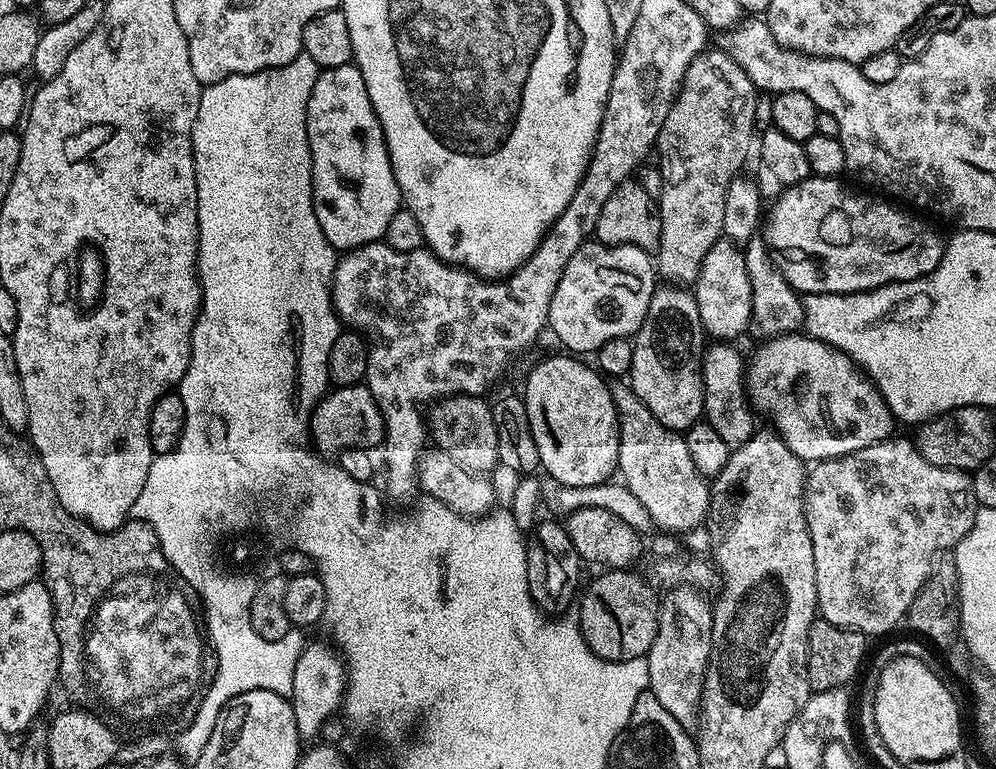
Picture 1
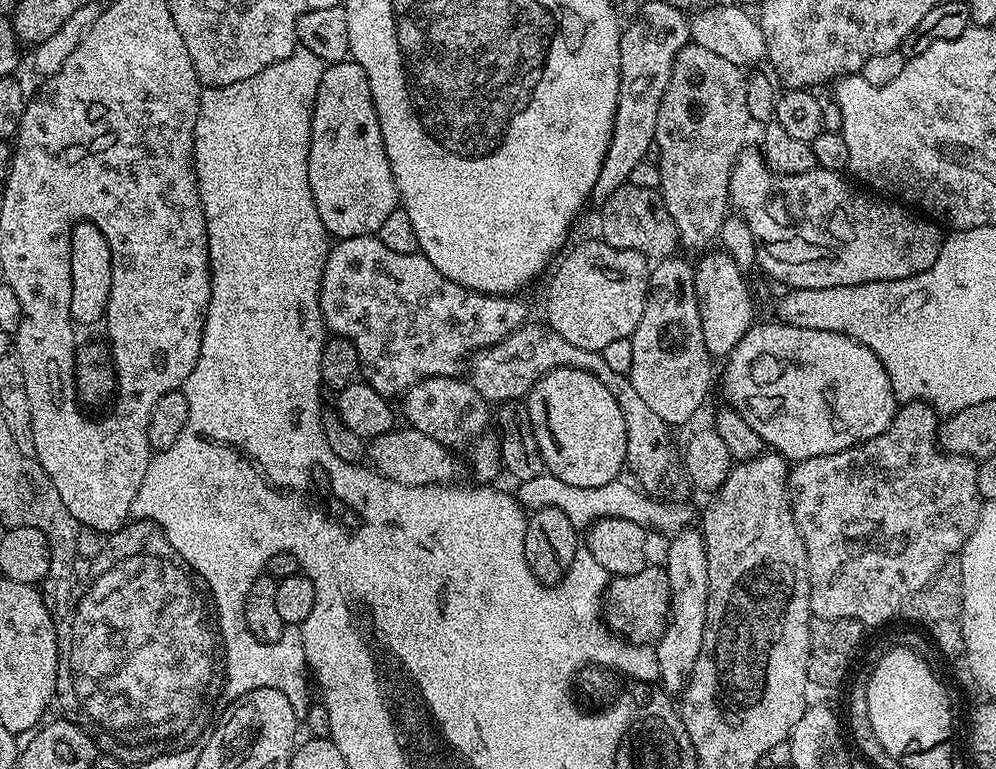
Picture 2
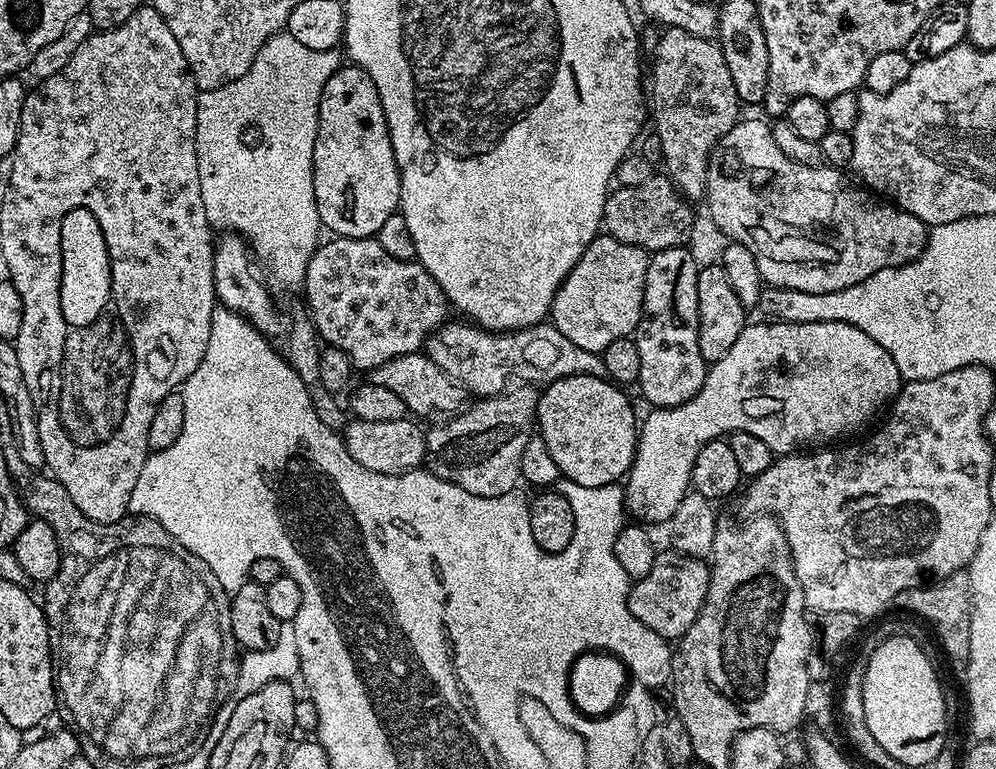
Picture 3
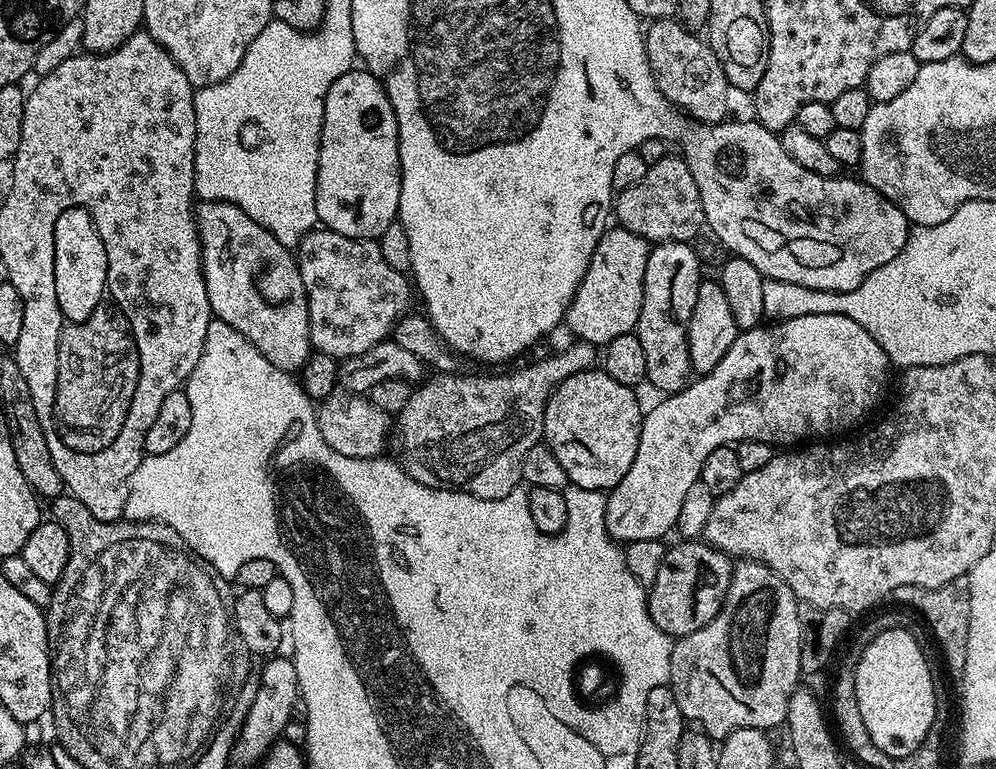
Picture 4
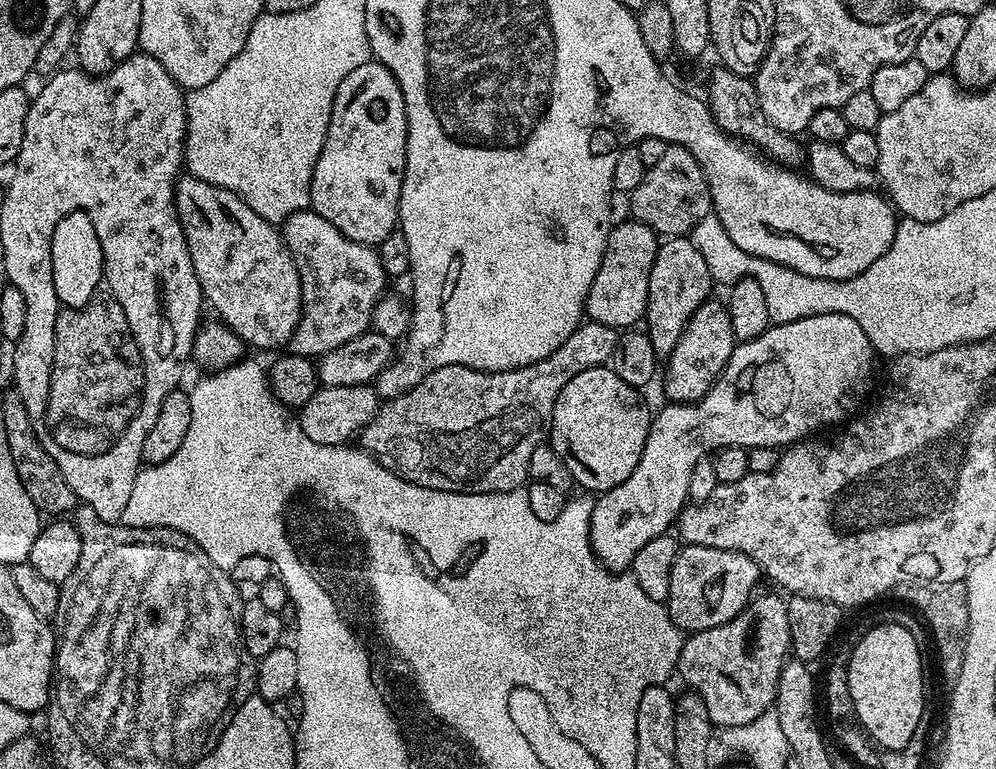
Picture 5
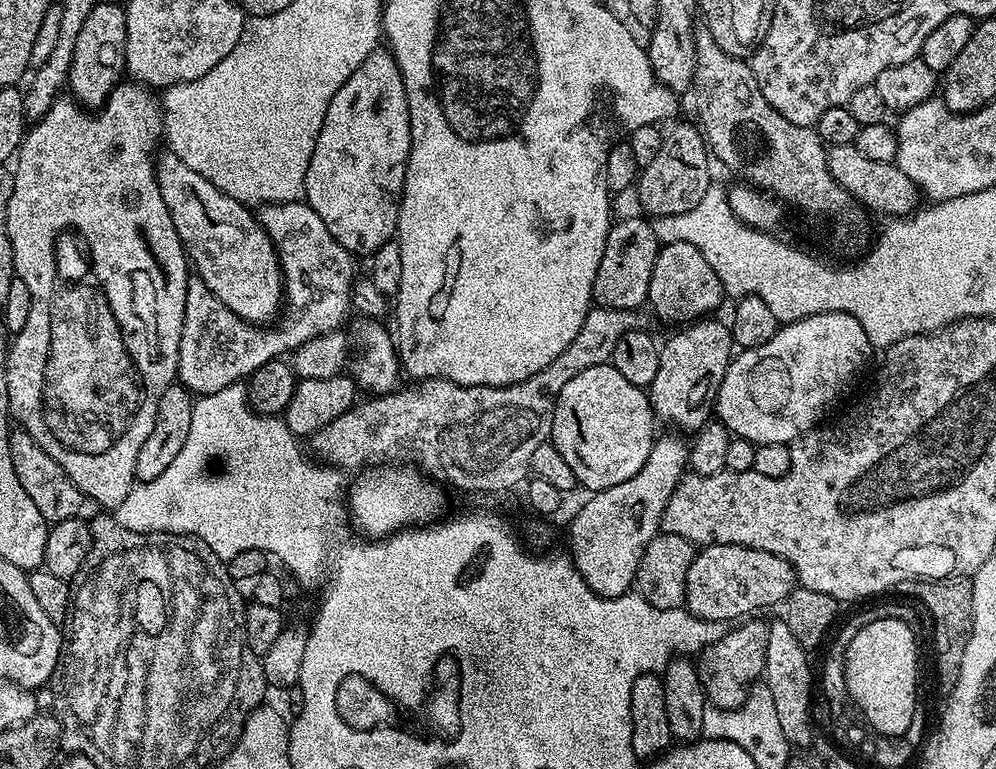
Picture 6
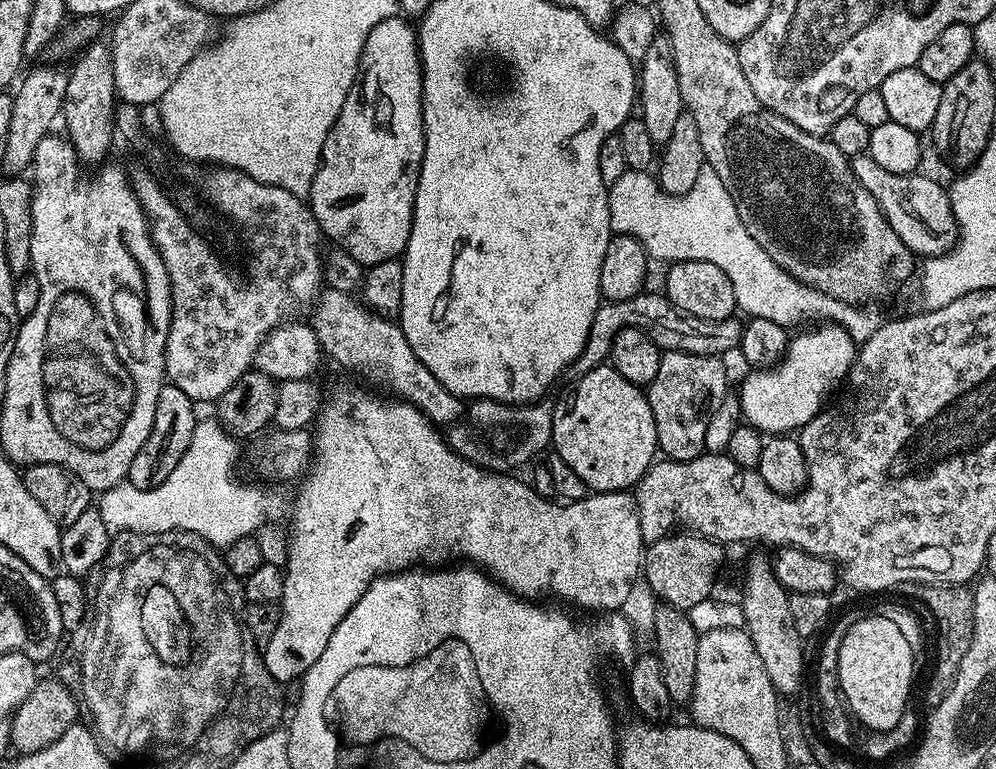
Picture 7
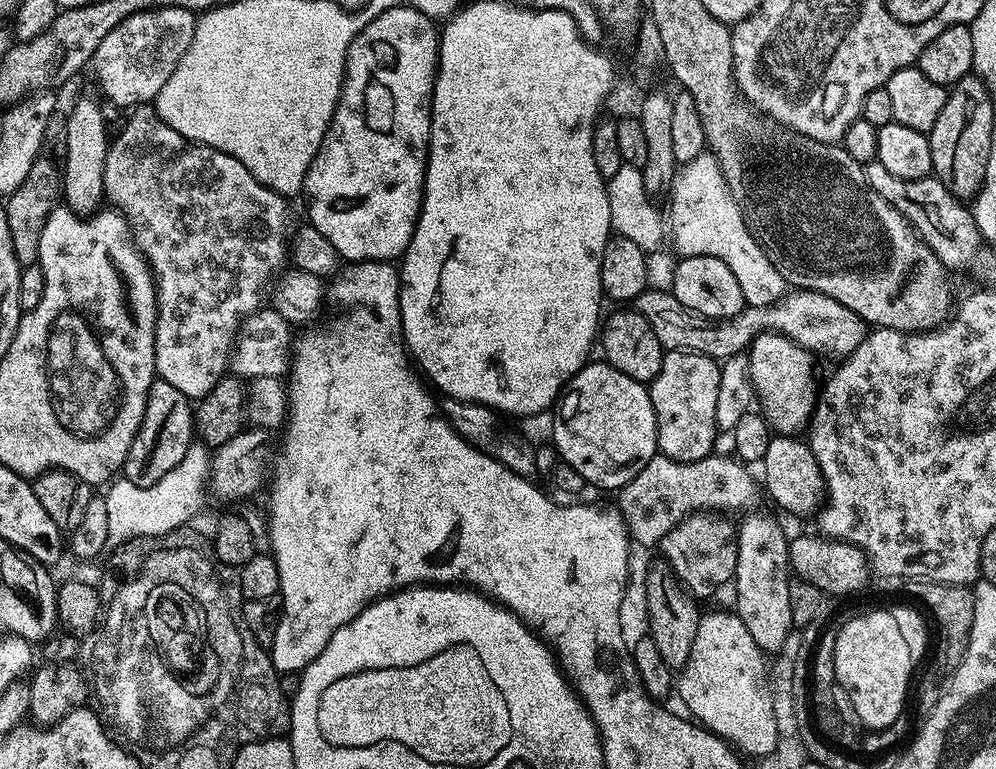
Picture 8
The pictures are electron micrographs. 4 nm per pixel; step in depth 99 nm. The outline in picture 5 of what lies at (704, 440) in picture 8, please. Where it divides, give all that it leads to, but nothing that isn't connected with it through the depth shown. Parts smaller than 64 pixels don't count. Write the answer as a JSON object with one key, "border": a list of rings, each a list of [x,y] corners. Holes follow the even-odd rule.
{"border":[[[716,298],[705,300],[702,306],[698,306],[698,310],[694,310],[694,314],[688,319],[688,325],[681,332],[678,342],[666,357],[668,365],[665,368],[663,365],[662,380],[664,376],[664,392],[668,395],[667,399],[674,404],[695,404],[696,401],[702,399],[711,390],[717,376],[728,365],[730,354],[735,350],[737,343],[736,335],[733,334],[730,326],[730,314],[727,307],[721,301],[719,304]]]}

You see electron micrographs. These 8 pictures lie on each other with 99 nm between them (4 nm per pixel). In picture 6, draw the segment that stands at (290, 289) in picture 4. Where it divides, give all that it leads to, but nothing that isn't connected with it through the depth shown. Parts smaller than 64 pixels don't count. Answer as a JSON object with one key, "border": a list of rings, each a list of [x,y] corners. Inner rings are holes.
{"border":[[[164,150],[154,160],[156,181],[162,194],[162,202],[166,202],[166,210],[170,210],[170,218],[174,222],[174,230],[191,263],[195,275],[206,282],[206,286],[230,310],[248,323],[264,324],[278,310],[284,296],[282,266],[272,240],[265,234],[259,221],[245,209],[241,201],[226,194],[214,182],[202,178],[198,170],[190,170],[182,158],[178,158],[171,150]]]}

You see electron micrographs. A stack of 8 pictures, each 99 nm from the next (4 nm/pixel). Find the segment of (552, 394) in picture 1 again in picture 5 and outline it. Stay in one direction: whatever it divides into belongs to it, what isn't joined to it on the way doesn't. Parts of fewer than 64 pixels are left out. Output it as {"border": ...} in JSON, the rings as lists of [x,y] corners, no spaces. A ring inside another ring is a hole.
{"border":[[[608,366],[582,370],[566,382],[552,411],[550,443],[579,487],[581,484],[593,494],[609,492],[634,474],[653,418],[640,396]]]}

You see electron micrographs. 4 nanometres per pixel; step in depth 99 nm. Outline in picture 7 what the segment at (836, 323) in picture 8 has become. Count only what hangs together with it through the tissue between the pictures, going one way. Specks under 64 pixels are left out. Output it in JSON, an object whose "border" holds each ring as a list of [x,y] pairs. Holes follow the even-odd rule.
{"border":[[[651,290],[634,298],[609,300],[601,303],[600,309],[594,314],[594,320],[590,322],[585,346],[578,359],[579,371],[586,373],[591,368],[597,368],[598,365],[605,363],[609,359],[616,333],[624,328],[647,329],[654,343],[664,352],[690,352],[703,356],[723,357],[724,352],[730,351],[731,348],[733,351],[739,345],[744,324],[736,321],[736,318],[703,320],[697,316],[679,312],[668,301],[667,296],[663,294],[655,296]]]}

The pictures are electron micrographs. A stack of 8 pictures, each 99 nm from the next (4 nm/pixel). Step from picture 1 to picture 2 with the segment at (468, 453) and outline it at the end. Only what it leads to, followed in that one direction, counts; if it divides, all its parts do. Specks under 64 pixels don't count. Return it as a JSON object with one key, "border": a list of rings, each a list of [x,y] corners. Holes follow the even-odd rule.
{"border":[[[431,376],[410,386],[408,391],[403,393],[403,400],[404,416],[408,419],[405,421],[449,450],[456,450],[459,444],[471,445],[489,431],[489,401],[484,400],[482,394],[478,394],[478,390],[474,390],[474,386],[467,379]]]}

